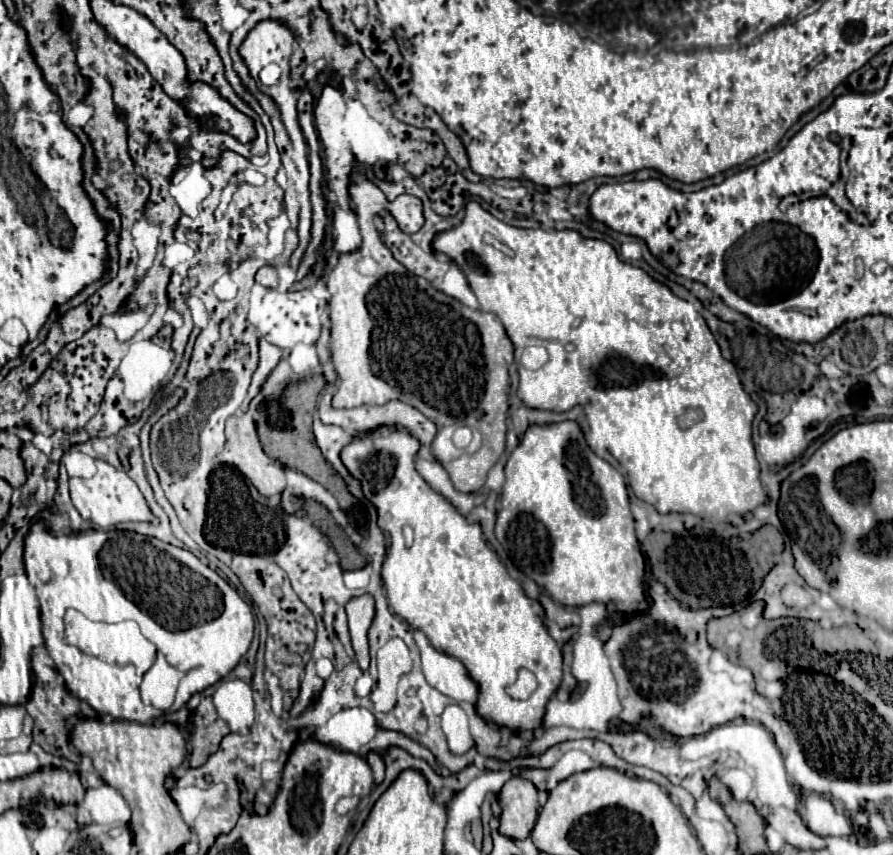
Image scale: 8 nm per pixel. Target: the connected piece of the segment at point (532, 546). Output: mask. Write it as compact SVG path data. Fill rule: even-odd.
M577 421L529 425L521 443L507 459L505 477L495 535L517 569L543 587L553 601L567 607L579 607L591 601L607 605L613 601L619 611L629 613L635 603L645 599L641 585L645 559L637 549L639 543L633 531L625 479L615 467L591 451Z

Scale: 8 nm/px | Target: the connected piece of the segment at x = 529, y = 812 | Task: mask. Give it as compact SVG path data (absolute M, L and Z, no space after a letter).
M511 777L503 789L499 791L499 803L501 803L501 815L499 815L499 833L511 839L525 839L529 837L535 821L537 821L537 789L531 781L521 777Z

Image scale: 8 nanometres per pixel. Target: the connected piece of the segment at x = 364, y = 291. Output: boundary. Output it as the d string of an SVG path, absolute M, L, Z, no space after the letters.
M369 179L351 181L349 197L353 211L357 215L361 245L351 253L339 255L335 267L329 273L327 289L331 293L331 359L335 371L339 373L339 385L333 395L331 407L357 407L363 403L383 405L391 399L405 401L427 415L437 427L451 425L451 421L461 419L467 421L469 427L477 427L483 435L483 445L475 453L463 453L457 459L445 463L447 473L451 475L453 485L463 493L475 493L485 483L489 469L497 463L501 453L505 451L505 411L509 407L509 365L513 363L513 345L499 321L493 313L483 313L475 309L463 307L459 301L439 293L429 281L409 273L399 261L393 259L391 251L383 245L381 235L373 225L373 215L381 211L391 211L399 229L419 229L423 225L421 201L417 197L399 195L399 201L389 203L383 191Z

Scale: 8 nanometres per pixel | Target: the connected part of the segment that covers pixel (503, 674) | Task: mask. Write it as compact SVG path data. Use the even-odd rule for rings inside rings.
M393 427L389 435L363 433L355 437L341 449L341 461L351 473L351 477L359 479L361 491L367 501L371 501L377 509L377 525L381 531L389 533L391 545L387 549L387 559L381 569L383 585L389 597L391 609L405 619L413 629L421 629L431 645L437 651L449 653L457 657L477 681L481 689L481 697L477 701L477 711L481 717L495 721L501 727L509 727L513 731L537 729L541 727L541 719L545 713L545 705L551 695L557 691L561 683L561 647L549 637L543 625L543 607L537 601L529 599L523 587L511 579L507 569L497 559L495 551L491 551L483 539L481 527L477 523L469 523L465 515L461 515L441 493L433 491L427 481L415 469L415 457L419 453L419 441L405 429ZM409 525L415 531L415 541L411 547L405 547L405 539L401 529ZM525 667L537 677L537 691L527 701L511 699L505 693L505 687L513 683L517 671Z

